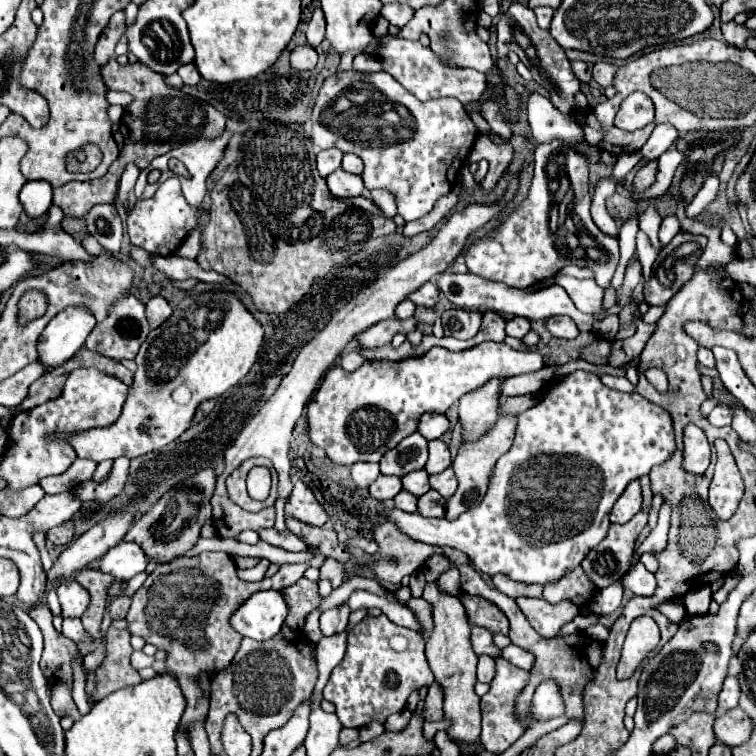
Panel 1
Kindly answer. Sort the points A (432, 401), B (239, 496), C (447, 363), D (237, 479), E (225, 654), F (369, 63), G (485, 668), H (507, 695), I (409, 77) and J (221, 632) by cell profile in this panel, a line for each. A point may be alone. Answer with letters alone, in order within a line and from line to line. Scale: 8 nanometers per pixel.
A C
B D
E J
F
G
H
I

